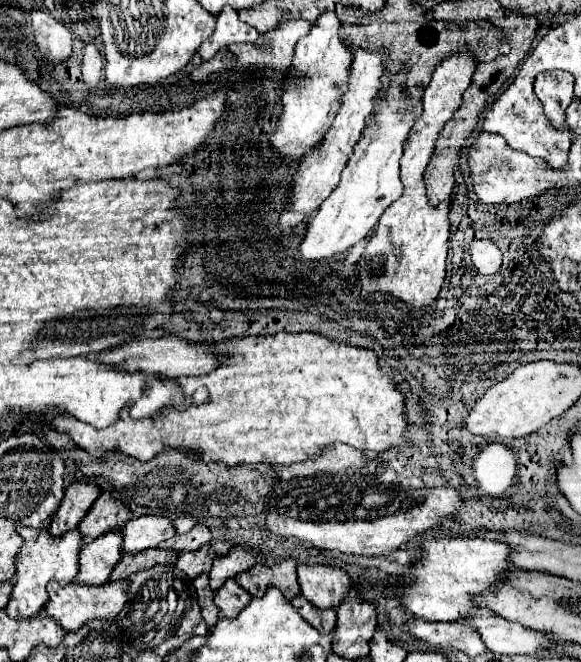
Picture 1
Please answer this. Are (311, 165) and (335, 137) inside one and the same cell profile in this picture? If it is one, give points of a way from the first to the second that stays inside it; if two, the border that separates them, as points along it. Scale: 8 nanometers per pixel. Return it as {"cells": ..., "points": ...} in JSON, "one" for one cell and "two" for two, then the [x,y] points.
{"cells":"one","points":[[332,158]]}

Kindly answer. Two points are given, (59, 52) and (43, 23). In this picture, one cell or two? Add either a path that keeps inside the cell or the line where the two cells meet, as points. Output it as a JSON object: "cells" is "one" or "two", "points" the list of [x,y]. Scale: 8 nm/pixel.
{"cells":"one","points":[[56,44]]}

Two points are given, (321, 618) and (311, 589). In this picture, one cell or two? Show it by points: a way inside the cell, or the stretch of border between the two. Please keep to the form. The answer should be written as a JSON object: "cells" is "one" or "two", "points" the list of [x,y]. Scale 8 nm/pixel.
{"cells":"two","points":[[300,594],[319,609],[336,608]]}

